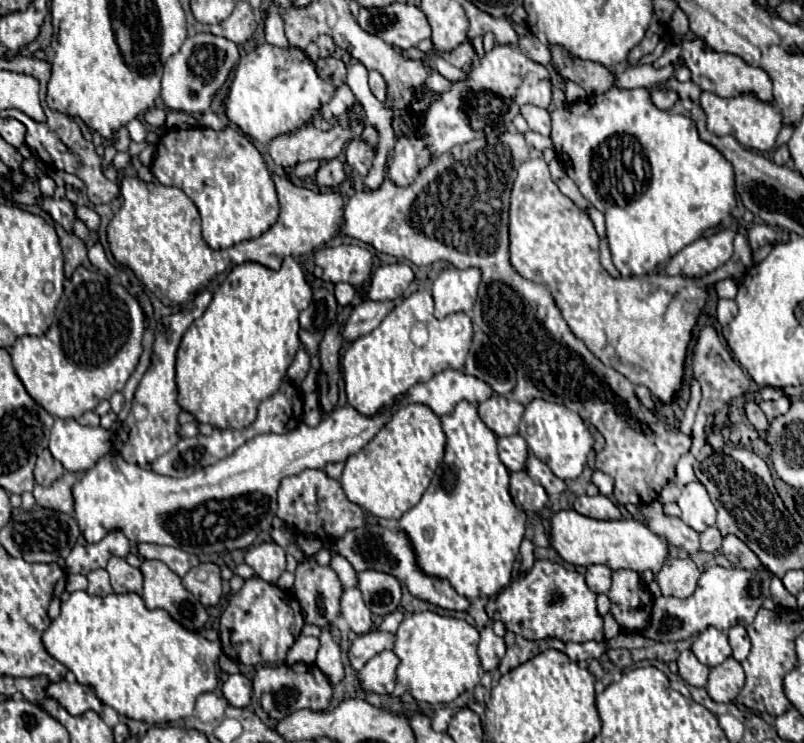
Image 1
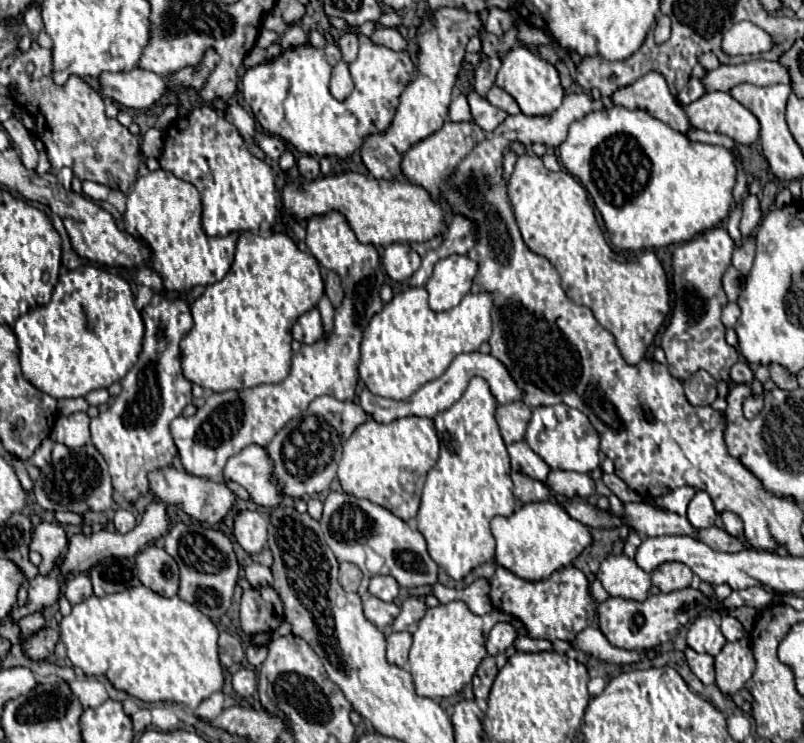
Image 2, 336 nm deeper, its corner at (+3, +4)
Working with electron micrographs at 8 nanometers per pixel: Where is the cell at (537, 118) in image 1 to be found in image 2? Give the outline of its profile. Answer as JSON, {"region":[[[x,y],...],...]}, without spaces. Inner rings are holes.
{"region":[[[492,86],[492,88],[490,88],[486,100],[488,100],[492,106],[496,106],[496,108],[508,112],[508,114],[518,114],[518,112],[520,112],[516,100],[514,100],[508,92],[504,92],[502,88],[498,88],[498,86]]]}

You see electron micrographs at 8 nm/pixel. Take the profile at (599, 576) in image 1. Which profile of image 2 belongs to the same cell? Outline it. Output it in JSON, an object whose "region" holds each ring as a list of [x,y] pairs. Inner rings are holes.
{"region":[[[624,554],[604,558],[596,576],[610,596],[642,602],[650,594],[650,574],[638,568],[636,562]]]}

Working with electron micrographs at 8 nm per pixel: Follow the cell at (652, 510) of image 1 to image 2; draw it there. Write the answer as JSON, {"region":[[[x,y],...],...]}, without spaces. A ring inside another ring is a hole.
{"region":[[[716,526],[698,530],[698,540],[702,540],[704,544],[708,544],[712,550],[718,550],[718,552],[740,552],[746,548],[742,538],[734,538],[726,530]]]}

